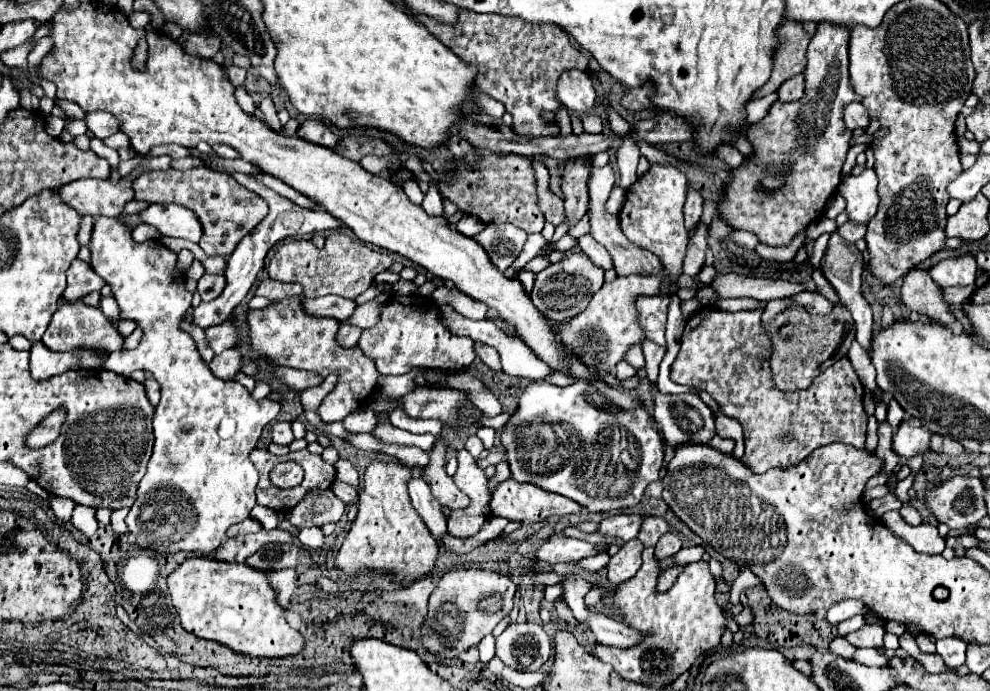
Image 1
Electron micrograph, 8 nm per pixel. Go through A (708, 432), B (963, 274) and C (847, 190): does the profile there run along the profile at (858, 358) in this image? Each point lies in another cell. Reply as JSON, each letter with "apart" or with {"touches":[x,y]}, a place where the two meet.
{"A":"apart","B":"apart","C":"apart"}

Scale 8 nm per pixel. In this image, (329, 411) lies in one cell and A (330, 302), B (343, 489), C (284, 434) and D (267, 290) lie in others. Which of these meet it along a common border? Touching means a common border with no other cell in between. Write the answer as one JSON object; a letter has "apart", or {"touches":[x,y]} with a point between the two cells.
{"A":{"touches":[316,314]},"B":"apart","C":"apart","D":{"touches":[285,297]}}

